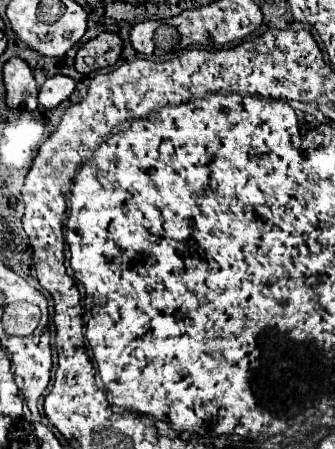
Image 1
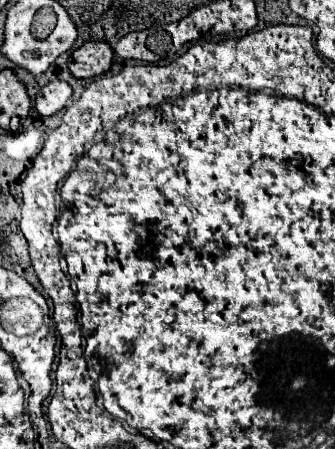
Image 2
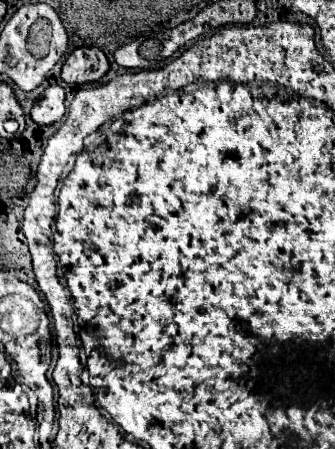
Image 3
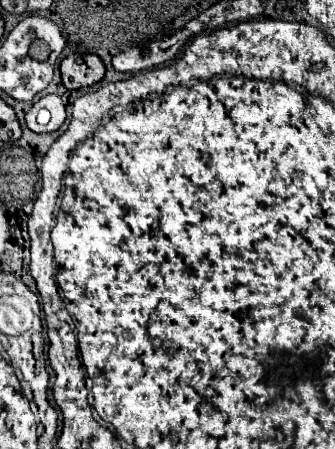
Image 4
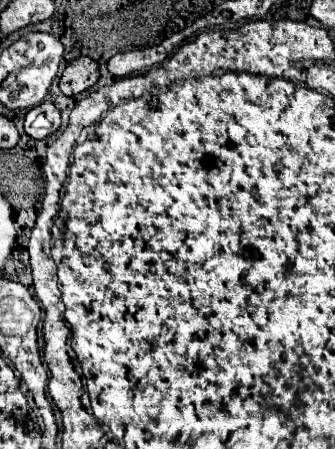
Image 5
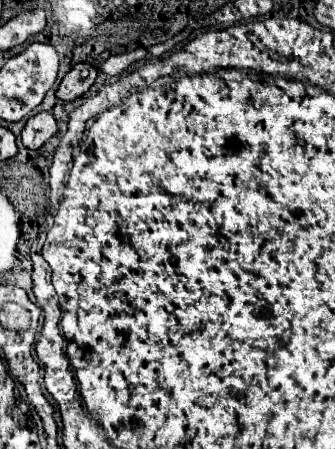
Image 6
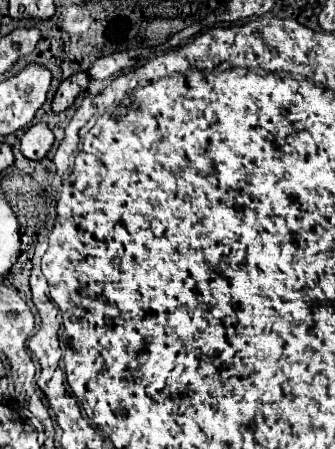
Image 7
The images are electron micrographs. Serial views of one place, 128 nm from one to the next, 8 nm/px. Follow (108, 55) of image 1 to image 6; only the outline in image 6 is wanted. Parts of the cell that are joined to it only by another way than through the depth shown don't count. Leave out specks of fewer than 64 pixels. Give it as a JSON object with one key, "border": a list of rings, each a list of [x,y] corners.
{"border":[[[86,62],[76,64],[76,66],[62,78],[56,96],[58,96],[60,100],[66,100],[66,102],[72,102],[72,100],[80,98],[80,96],[94,84],[96,74],[98,74],[98,70],[96,70],[92,64],[86,64]]]}

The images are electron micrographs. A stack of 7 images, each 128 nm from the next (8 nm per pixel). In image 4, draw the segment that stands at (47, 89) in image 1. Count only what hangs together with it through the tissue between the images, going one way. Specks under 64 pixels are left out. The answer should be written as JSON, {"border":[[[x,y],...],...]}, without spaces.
{"border":[[[56,94],[42,96],[28,112],[26,112],[26,124],[34,132],[52,132],[62,126],[66,120],[64,102]]]}

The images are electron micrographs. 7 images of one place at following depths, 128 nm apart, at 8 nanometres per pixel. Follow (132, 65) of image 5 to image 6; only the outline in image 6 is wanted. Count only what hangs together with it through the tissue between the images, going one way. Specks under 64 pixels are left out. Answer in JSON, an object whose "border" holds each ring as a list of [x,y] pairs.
{"border":[[[118,54],[118,58],[108,58],[100,70],[106,72],[106,74],[112,74],[112,76],[118,76],[122,74],[128,66],[132,66],[136,62],[136,56],[134,54]]]}

